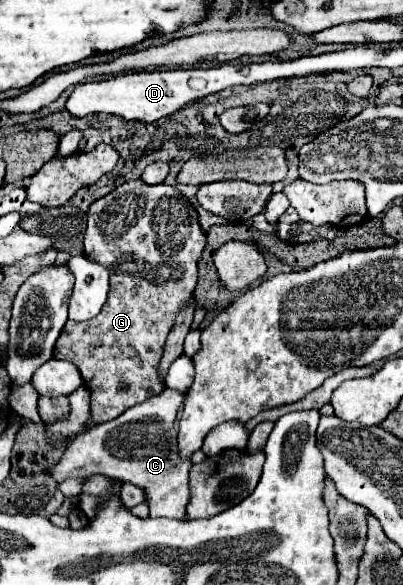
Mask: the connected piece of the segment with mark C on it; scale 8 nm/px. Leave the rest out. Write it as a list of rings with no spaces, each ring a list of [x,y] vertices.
[[[165,388],[155,398],[149,398],[145,402],[125,410],[125,414],[121,414],[119,418],[113,420],[113,426],[97,424],[95,428],[85,430],[81,436],[75,438],[75,442],[71,442],[67,446],[61,460],[55,466],[51,466],[47,470],[47,474],[51,474],[57,484],[61,484],[67,478],[87,478],[87,476],[93,476],[93,474],[101,474],[101,476],[109,476],[109,478],[119,480],[119,482],[135,484],[145,492],[145,500],[149,504],[149,516],[151,518],[183,520],[189,498],[191,498],[191,494],[187,490],[187,476],[189,476],[189,470],[191,470],[191,460],[183,460],[179,456],[177,430],[173,428],[173,422],[177,418],[177,410],[183,404],[183,400],[185,400],[183,392]]]

